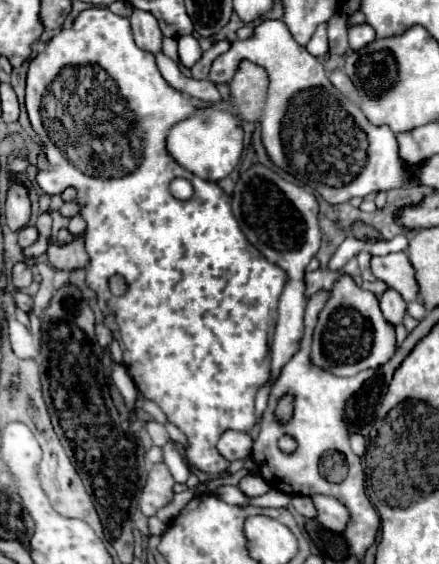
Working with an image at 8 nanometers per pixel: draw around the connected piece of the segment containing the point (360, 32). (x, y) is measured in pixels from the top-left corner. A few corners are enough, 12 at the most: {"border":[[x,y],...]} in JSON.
{"border":[[364,23],[348,29],[350,49],[374,41],[376,31]]}

